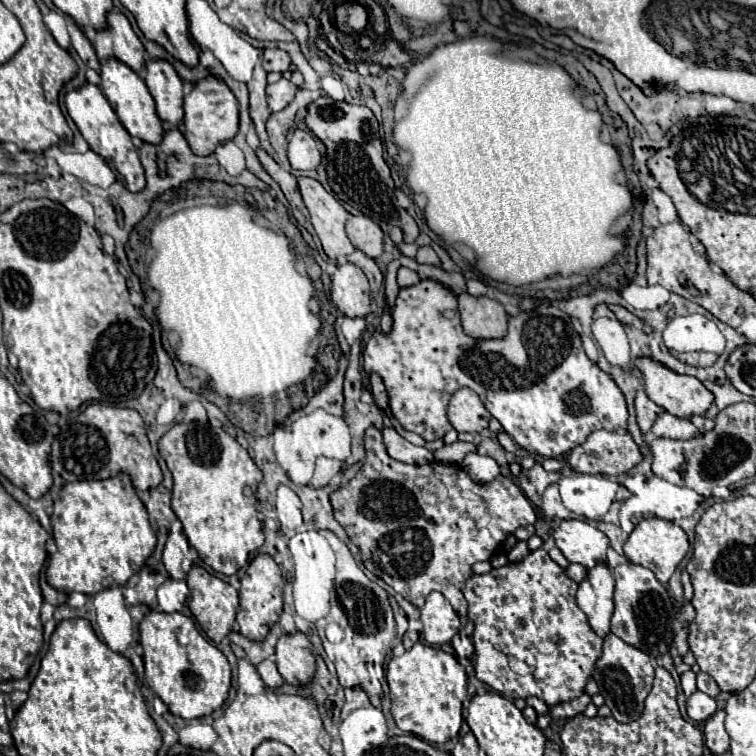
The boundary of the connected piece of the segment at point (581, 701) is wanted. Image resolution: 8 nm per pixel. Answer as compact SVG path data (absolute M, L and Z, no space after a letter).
M584 693L584 695L582 695L582 697L578 697L578 699L566 701L566 703L562 705L562 709L564 709L566 717L576 717L576 715L584 713L584 709L586 709L586 705L588 705L588 703L590 703L590 695L588 695L588 693Z

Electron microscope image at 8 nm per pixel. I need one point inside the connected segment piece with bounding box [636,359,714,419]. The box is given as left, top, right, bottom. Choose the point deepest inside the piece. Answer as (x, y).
(682, 395)

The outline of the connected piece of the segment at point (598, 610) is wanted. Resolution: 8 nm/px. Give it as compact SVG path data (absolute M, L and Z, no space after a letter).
M596 565L588 571L588 579L578 585L576 601L578 607L588 617L592 631L598 637L606 637L610 633L610 617L614 611L614 579L606 565Z

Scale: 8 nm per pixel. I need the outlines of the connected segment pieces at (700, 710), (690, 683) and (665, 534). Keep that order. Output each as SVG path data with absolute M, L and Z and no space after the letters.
M696 691L688 701L686 701L686 711L690 721L694 723L702 723L706 719L710 719L716 713L716 701L700 691Z
M686 671L682 675L682 691L684 691L686 697L690 697L696 691L696 675L694 675L694 671Z
M648 517L648 519L642 519L642 521L634 527L634 531L630 533L630 537L628 537L626 545L624 545L624 555L626 555L628 561L632 561L634 565L648 567L662 585L668 585L670 577L674 575L674 571L676 571L676 567L680 565L680 561L686 557L688 549L690 549L688 537L686 537L686 533L682 531L682 527L678 527L676 523L658 519L658 517Z

